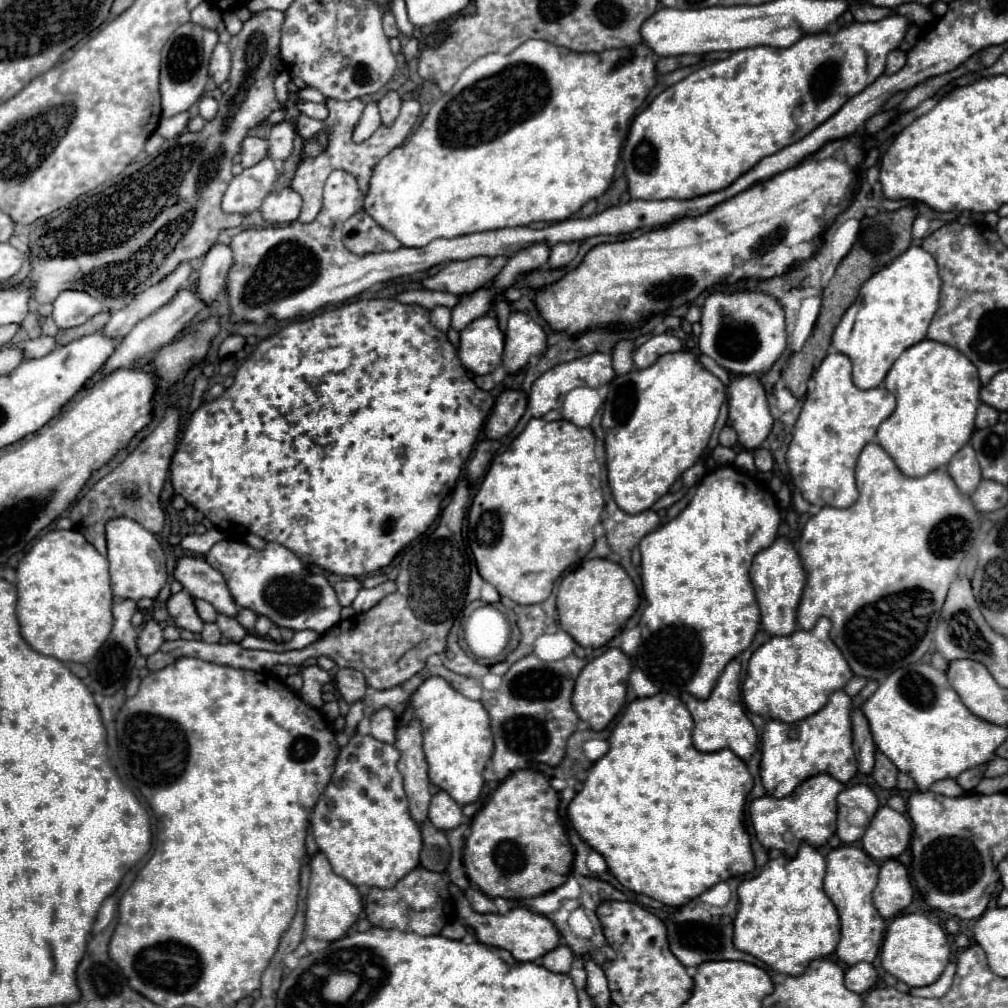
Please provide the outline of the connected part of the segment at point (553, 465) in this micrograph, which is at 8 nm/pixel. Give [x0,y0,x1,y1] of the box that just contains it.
[468,418,604,604]

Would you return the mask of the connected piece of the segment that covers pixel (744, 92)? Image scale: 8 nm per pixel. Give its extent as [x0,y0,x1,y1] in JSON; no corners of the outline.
[622,16,906,200]

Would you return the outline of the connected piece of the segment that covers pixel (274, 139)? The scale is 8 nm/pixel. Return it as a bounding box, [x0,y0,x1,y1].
[268,120,296,160]

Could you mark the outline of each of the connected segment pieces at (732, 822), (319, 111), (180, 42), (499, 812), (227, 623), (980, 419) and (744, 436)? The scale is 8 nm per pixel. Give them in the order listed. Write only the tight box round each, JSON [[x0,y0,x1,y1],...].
[[568,692,754,906],[296,102,328,120],[160,24,218,118],[464,770,574,898],[216,614,248,642],[976,404,998,428],[728,376,772,450]]

